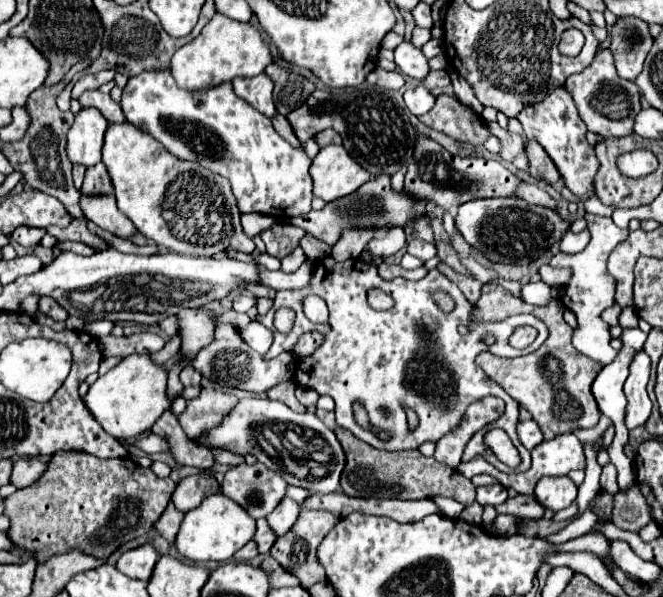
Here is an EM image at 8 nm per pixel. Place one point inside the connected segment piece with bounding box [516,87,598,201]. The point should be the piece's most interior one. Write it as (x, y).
(554, 123)

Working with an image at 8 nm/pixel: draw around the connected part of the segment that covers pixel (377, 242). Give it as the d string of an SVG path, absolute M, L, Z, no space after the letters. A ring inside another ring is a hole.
M390 227L388 233L384 233L380 237L374 237L368 243L368 251L372 255L378 255L378 257L388 257L388 255L398 253L404 245L406 245L404 229L402 227Z

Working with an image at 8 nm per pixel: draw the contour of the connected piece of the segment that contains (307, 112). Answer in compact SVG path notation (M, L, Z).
M360 85L354 89L326 89L318 87L304 105L300 105L296 111L292 111L288 117L288 123L292 125L296 137L300 143L306 143L316 133L332 127L336 129L342 139L346 151L354 157L356 163L360 163L372 177L376 175L394 175L402 167L406 167L412 161L414 143L416 143L416 131L410 123L406 109L398 103L394 91L382 91L374 85Z

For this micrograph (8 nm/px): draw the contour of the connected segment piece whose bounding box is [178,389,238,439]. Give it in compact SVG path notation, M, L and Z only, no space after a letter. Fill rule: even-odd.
M202 389L202 393L188 401L184 413L180 413L180 425L190 439L198 439L208 427L214 427L234 405L238 397L230 392Z

